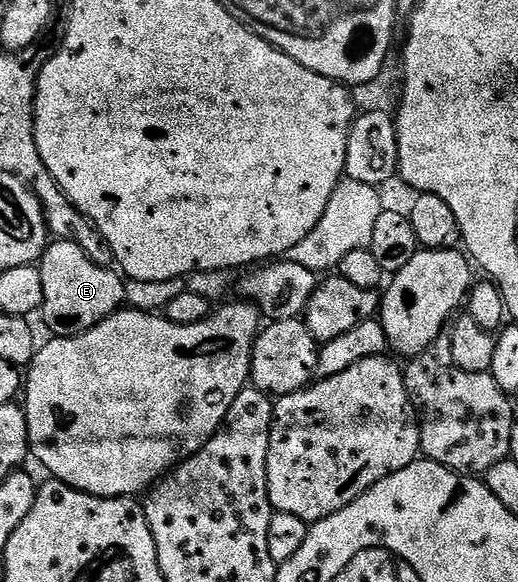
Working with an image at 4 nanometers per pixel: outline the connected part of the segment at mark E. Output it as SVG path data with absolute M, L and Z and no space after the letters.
M50 241L41 255L39 269L43 276L43 304L39 314L45 317L50 335L74 338L77 334L86 334L122 309L126 279L116 269L95 264L79 244Z

